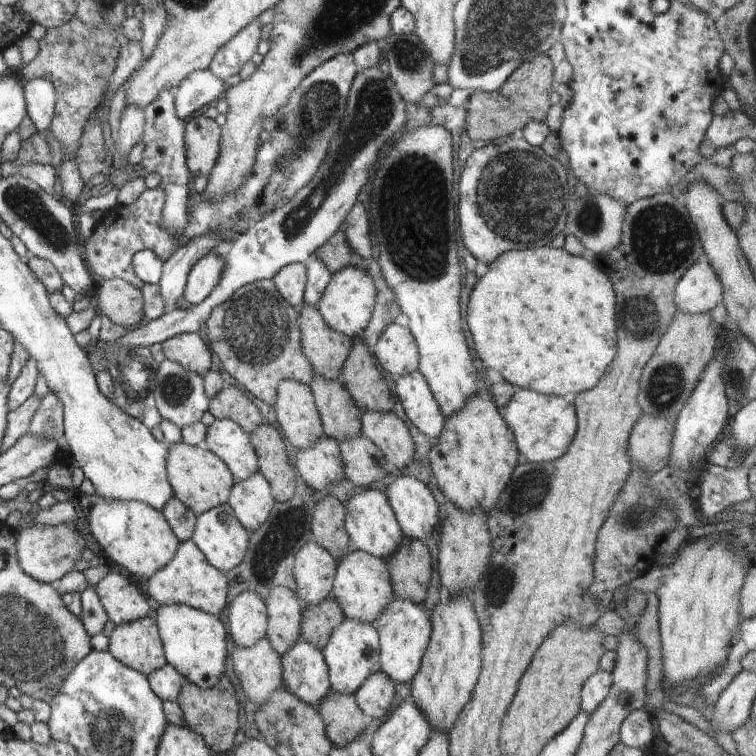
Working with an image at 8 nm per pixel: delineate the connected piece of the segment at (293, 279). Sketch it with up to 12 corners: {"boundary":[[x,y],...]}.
{"boundary":[[305,263],[284,266],[273,278],[278,292],[295,308],[303,302]]}

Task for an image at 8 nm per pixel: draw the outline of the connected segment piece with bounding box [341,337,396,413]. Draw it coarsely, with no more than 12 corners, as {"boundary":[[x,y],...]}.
{"boundary":[[360,337],[341,381],[362,411],[394,413],[396,398]]}

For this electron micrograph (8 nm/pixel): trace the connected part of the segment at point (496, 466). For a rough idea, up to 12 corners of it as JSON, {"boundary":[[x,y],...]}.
{"boundary":[[485,389],[428,455],[451,507],[490,514],[520,454]]}

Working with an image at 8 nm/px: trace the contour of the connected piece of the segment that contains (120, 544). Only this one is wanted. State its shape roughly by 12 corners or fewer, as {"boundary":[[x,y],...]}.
{"boundary":[[91,505],[92,536],[131,577],[152,578],[178,537],[161,511]]}

